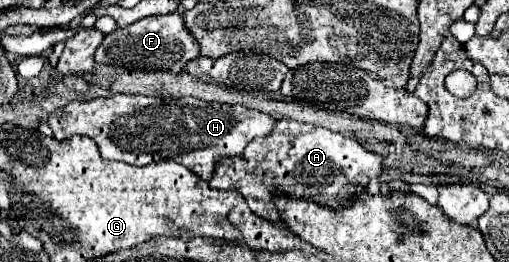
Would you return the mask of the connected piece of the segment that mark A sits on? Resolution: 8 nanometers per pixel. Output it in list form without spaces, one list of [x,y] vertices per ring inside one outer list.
[[[279,119],[279,131],[273,131],[265,139],[249,141],[241,157],[223,159],[209,187],[241,193],[255,215],[277,223],[279,213],[271,199],[273,191],[283,191],[337,209],[347,205],[357,191],[367,189],[369,179],[379,177],[383,171],[383,159],[363,149],[357,141],[323,127]]]

